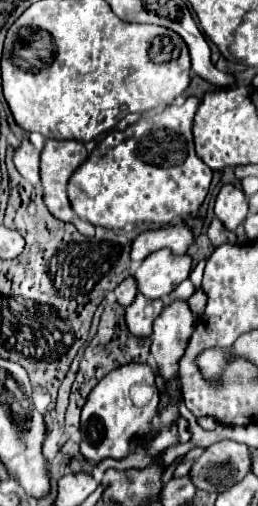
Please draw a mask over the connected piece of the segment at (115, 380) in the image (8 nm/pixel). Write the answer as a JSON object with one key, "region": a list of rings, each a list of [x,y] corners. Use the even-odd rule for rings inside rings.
{"region":[[[129,362],[113,372],[109,372],[87,396],[87,402],[81,410],[81,452],[87,460],[99,462],[101,458],[125,458],[131,448],[129,440],[133,436],[141,436],[141,432],[149,432],[149,416],[153,416],[153,408],[157,408],[159,394],[153,394],[153,400],[147,402],[147,406],[137,408],[129,398],[129,388],[135,382],[147,382],[155,384],[155,372],[153,366],[141,364],[141,362]]]}

